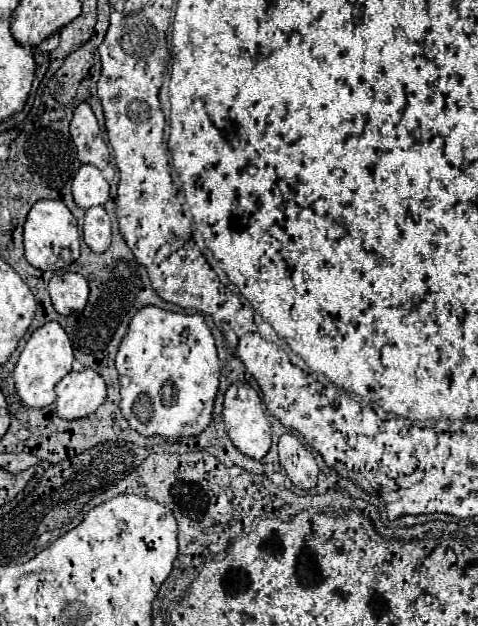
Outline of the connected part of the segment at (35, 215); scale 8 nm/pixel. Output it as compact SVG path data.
M39 200L29 210L25 230L25 258L31 266L39 270L63 270L71 262L79 258L79 228L75 216L69 212L69 208L61 200Z

